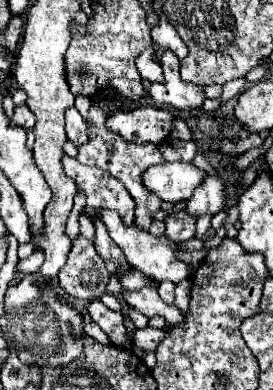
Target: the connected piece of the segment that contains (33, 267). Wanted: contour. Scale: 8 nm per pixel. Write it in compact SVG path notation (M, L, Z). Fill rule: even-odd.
M33 252L29 258L19 262L19 272L37 272L37 268L41 266L41 260L43 260L41 252Z

